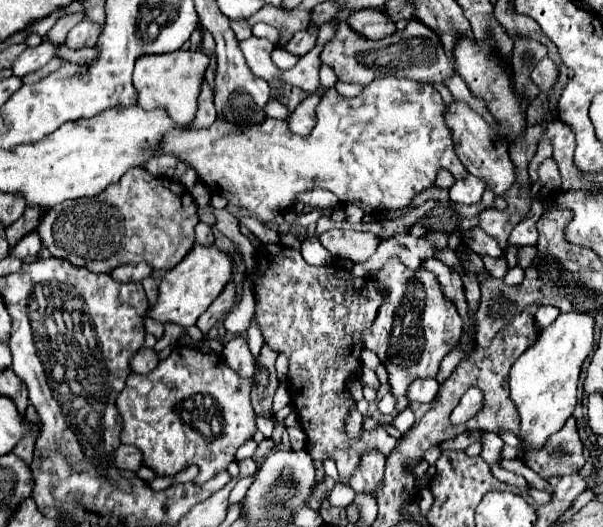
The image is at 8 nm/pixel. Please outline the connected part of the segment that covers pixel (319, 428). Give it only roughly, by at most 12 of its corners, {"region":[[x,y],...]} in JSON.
{"region":[[261,245],[255,317],[289,359],[313,461],[339,481],[385,429],[345,431],[361,335],[387,293],[373,277]]}

